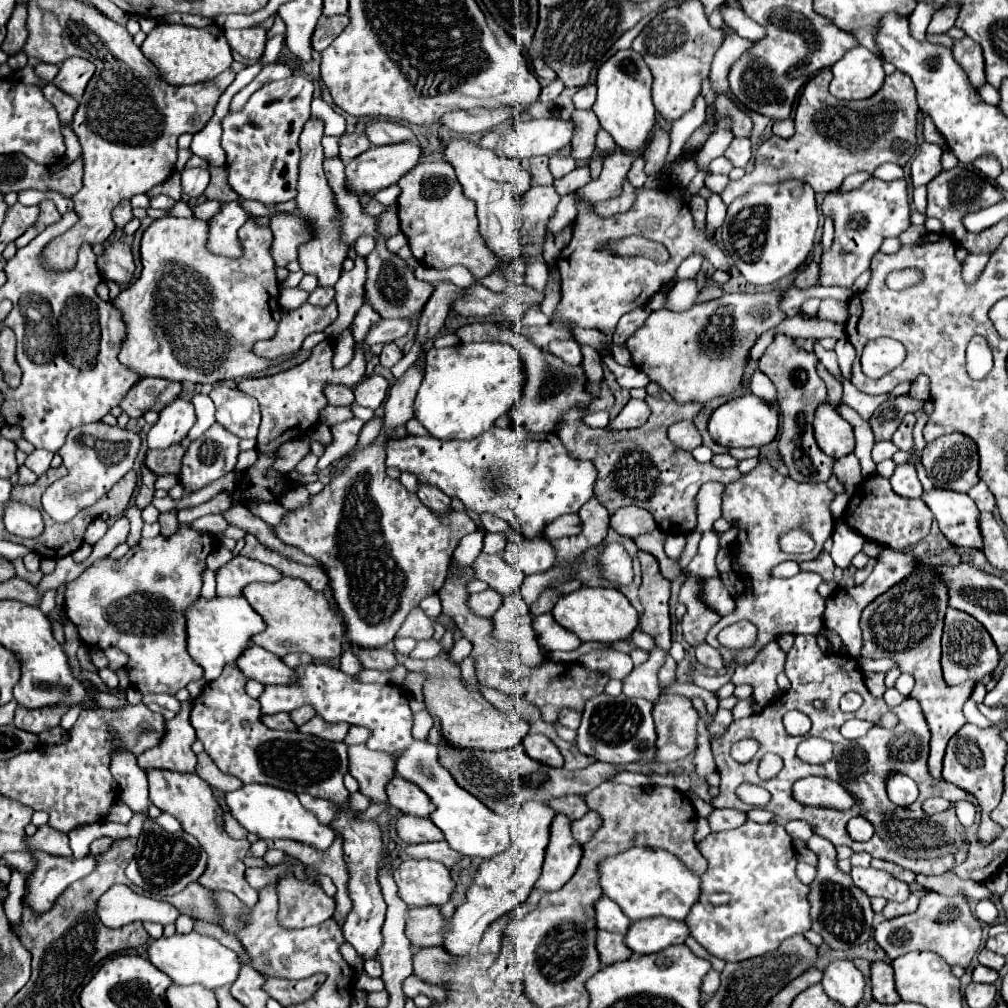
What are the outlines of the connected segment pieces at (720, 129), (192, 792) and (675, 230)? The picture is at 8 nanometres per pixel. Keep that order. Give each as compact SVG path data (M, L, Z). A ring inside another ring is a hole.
M722 117L716 131L708 137L708 141L704 143L700 155L698 155L698 165L702 165L706 171L708 171L708 165L714 157L720 157L722 151L730 145L730 141L734 139L734 135L730 133L730 127L732 127L732 119L730 117Z
M148 769L148 785L150 785L150 801L164 813L174 815L182 825L184 831L194 835L198 843L208 853L208 867L204 875L200 877L200 883L206 889L226 890L238 897L246 907L256 905L258 893L248 885L244 879L244 855L250 849L250 843L246 839L236 841L224 831L222 823L222 809L218 801L214 799L212 787L200 779L196 773L174 773L174 771L160 771L160 769Z
M640 187L634 207L608 219L600 219L592 211L592 203L580 203L574 237L558 257L558 267L562 275L562 297L554 309L554 315L568 325L598 329L612 335L620 317L636 307L646 305L652 295L660 291L662 285L674 279L678 265L692 251L700 251L716 269L730 273L730 261L722 253L722 249L706 237L706 231L698 231L694 227L694 219L690 209L686 209L686 203L666 195L666 191L650 191ZM630 235L642 235L646 239L664 243L670 251L668 263L658 265L646 257L616 257L606 249L598 249L608 241Z

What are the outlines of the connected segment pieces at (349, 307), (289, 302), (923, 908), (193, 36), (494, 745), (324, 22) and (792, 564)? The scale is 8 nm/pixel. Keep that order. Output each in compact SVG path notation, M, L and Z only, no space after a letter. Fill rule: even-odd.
M356 257L354 269L342 275L336 287L336 305L338 305L338 319L324 331L328 337L338 337L354 319L354 313L364 305L364 279L366 279L366 261Z
M288 287L288 289L282 289L280 293L280 305L282 307L288 307L288 309L296 309L300 303L296 303L296 299L308 299L308 291L300 289L300 287Z
M936 891L924 893L916 913L886 919L874 927L874 941L888 953L890 959L896 959L908 951L932 951L948 965L960 965L964 969L970 967L972 957L980 947L980 937L982 927L972 915L968 899L964 895L946 897Z
M160 23L148 33L140 49L158 67L160 77L170 85L190 85L190 83L210 81L222 71L230 69L234 61L232 49L224 37L222 27L218 25L196 29L196 27L186 27L186 25Z
M440 653L438 657L430 661L416 661L406 659L404 667L410 671L422 671L428 675L428 683L424 685L424 697L428 711L432 715L438 715L442 721L442 735L444 739L462 749L484 749L484 751L498 751L498 749L510 749L526 737L530 725L522 715L516 711L498 711L494 705L490 705L480 691L466 689L458 679L458 665L450 659L448 653Z
M322 15L320 21L318 21L318 25L316 25L316 31L312 35L312 47L314 47L314 51L324 51L344 31L344 27L348 23L350 23L348 15L334 15L334 17Z
M788 560L773 568L771 575L777 578L790 578L797 575L799 572L799 564L794 560Z

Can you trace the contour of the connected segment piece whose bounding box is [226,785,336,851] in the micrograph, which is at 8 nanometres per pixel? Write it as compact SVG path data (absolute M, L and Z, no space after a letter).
M244 785L232 793L226 793L226 805L232 817L246 831L258 835L258 839L264 839L264 841L290 839L304 845L312 845L318 851L326 851L336 839L336 833L332 831L332 827L320 823L314 813L304 809L292 791L284 791L284 789L268 787L268 785Z

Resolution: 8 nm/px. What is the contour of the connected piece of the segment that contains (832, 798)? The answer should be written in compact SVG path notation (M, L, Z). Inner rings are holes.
M804 777L794 783L794 799L802 805L816 805L846 811L854 807L858 801L854 795L848 795L840 783L824 777Z

